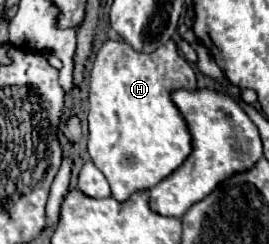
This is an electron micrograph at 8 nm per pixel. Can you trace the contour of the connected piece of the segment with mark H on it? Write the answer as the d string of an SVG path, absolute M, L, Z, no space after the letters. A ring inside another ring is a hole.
M105 40L99 48L91 76L89 76L89 138L87 150L93 164L103 172L111 186L111 194L115 200L123 202L137 190L149 190L163 178L167 178L173 170L177 170L183 160L191 154L191 134L183 116L175 104L171 104L169 92L173 88L185 86L187 90L195 90L195 72L189 62L181 56L177 44L169 40L163 48L157 48L153 54L135 52L127 42Z

